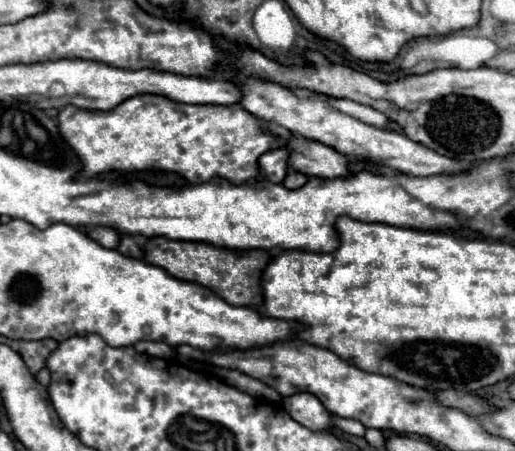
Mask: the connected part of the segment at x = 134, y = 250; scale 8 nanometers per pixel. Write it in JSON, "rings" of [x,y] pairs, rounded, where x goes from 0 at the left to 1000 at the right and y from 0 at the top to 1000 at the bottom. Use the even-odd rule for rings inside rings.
{"rings":[[[241,523],[225,550],[233,563],[241,568],[264,568],[264,572],[276,572],[276,550],[260,537],[256,523]]]}

